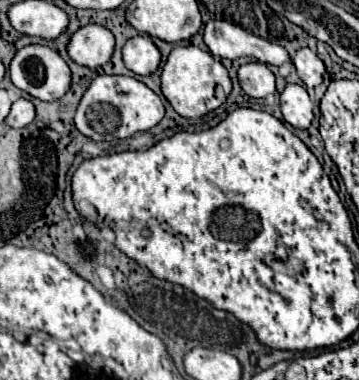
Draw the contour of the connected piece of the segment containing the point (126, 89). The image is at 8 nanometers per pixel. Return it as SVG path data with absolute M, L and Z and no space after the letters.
M98 75L82 95L74 123L80 133L94 141L112 141L130 137L138 131L148 131L164 119L162 99L142 81L124 75Z

